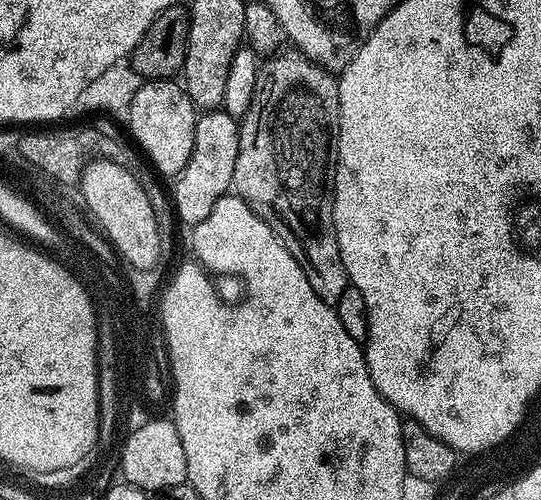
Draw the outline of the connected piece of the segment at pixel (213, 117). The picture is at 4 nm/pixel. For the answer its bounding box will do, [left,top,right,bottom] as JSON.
[173,108,239,227]

